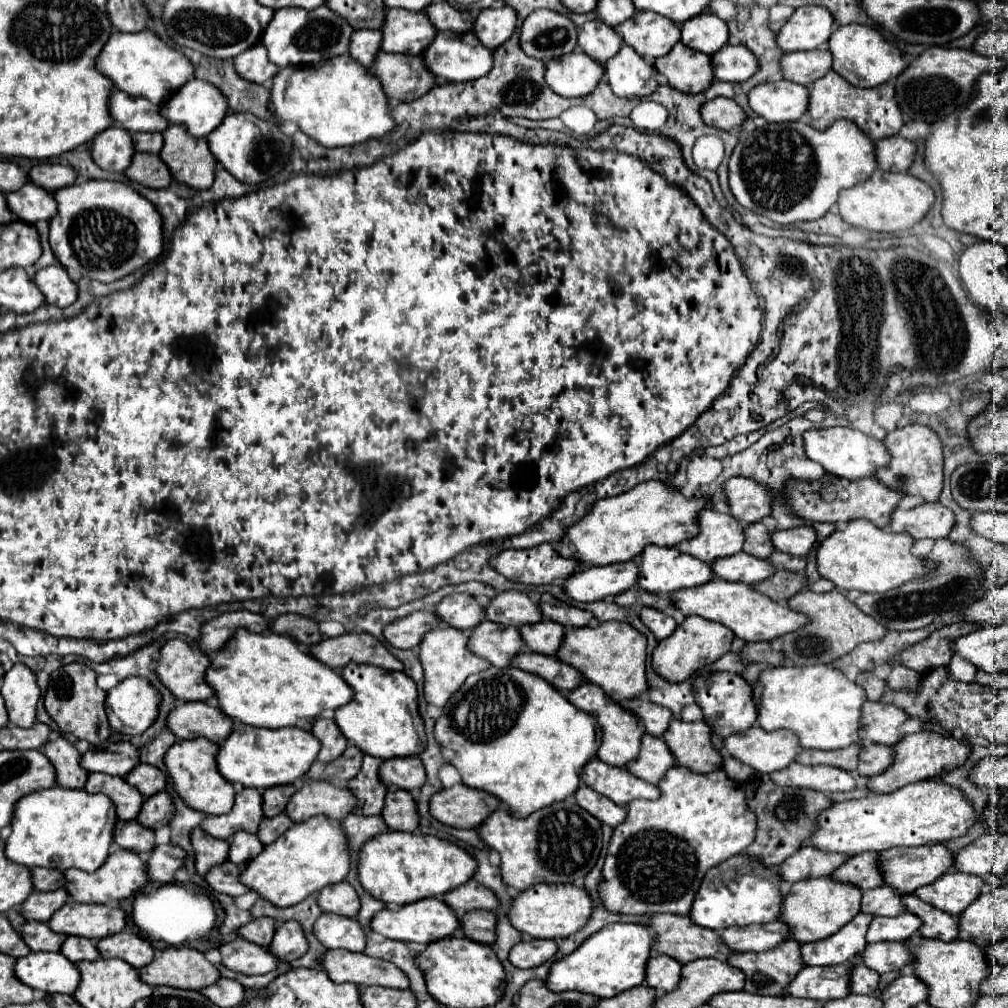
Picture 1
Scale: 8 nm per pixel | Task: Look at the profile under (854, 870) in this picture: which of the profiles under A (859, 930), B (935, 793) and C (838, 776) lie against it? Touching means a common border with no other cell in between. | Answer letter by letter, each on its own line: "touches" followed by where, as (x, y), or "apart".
A: apart
B: touches (865, 851)
C: apart

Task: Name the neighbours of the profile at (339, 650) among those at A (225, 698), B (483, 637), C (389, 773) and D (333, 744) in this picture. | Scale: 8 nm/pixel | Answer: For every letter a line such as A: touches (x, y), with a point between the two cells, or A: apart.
A: touches (324, 662)
B: apart
C: apart
D: apart

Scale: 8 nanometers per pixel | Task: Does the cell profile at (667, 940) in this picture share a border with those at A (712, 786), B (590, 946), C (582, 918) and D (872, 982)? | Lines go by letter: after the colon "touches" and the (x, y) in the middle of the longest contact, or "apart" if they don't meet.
A: touches (669, 912)
B: touches (654, 935)
C: apart
D: apart

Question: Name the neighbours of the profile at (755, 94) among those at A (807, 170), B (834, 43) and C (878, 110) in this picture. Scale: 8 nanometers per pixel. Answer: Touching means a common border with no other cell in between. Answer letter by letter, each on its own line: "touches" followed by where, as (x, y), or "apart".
A: touches (784, 122)
B: apart
C: touches (807, 99)

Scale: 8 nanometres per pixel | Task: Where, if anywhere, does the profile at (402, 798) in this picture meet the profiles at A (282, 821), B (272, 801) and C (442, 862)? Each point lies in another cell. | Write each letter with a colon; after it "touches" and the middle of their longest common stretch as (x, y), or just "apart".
A: apart
B: apart
C: touches (403, 830)

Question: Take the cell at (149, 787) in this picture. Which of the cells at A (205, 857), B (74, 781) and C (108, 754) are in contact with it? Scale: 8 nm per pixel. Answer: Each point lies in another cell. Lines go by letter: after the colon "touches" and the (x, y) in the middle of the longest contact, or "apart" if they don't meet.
A: apart
B: apart
C: touches (132, 770)

